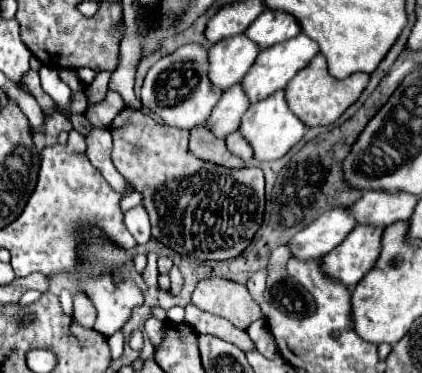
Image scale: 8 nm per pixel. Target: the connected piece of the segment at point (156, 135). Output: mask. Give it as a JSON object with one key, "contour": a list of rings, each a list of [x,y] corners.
{"contour":[[[124,108],[108,130],[114,138],[112,160],[116,170],[144,196],[144,208],[148,210],[152,222],[152,238],[162,240],[178,254],[194,256],[196,260],[230,260],[246,250],[262,226],[266,212],[264,174],[260,168],[228,170],[224,166],[200,160],[188,150],[188,130],[160,126],[142,110]]]}

